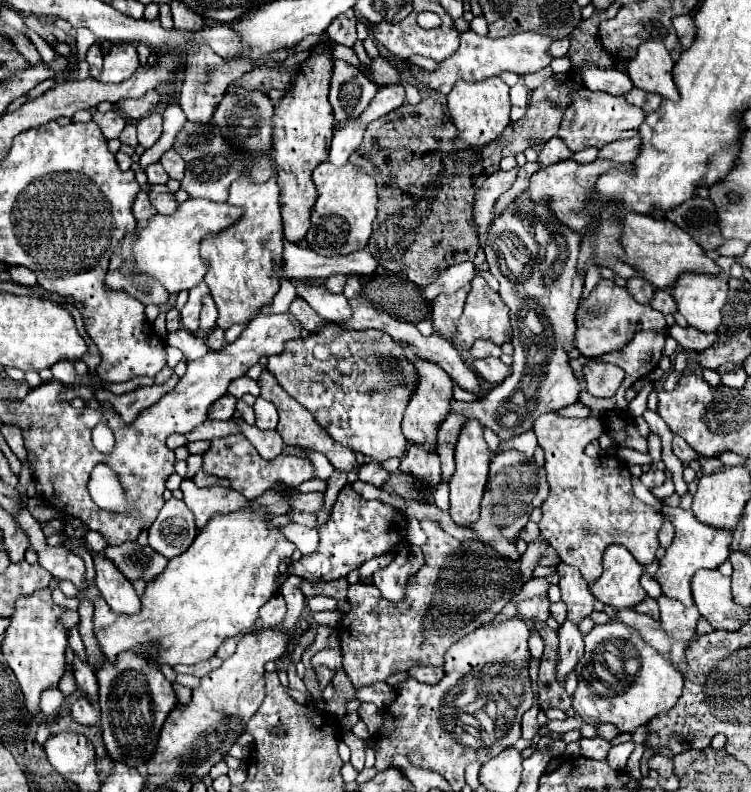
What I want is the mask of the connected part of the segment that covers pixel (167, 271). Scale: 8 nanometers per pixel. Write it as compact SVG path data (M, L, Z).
M188 199L186 203L182 203L178 207L178 211L174 215L168 215L168 217L156 215L156 217L148 219L138 233L138 239L134 241L134 257L138 263L138 271L144 271L148 277L162 281L162 285L168 289L168 293L180 293L184 289L196 287L206 275L206 261L200 257L200 241L206 235L220 233L224 227L228 229L230 225L234 225L234 221L238 221L238 217L242 217L242 209L232 207L228 203L216 203L216 201L206 201L206 199Z

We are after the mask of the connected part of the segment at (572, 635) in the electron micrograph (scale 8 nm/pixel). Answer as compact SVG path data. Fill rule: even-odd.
M566 621L560 627L558 637L560 637L560 645L558 645L556 677L558 677L558 683L564 687L568 673L576 667L578 659L584 655L584 641L582 641L582 635L578 631L578 625L574 625L572 621Z

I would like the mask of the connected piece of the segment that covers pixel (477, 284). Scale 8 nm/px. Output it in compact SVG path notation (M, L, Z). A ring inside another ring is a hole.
M476 275L472 281L472 291L464 303L464 313L458 319L456 325L456 333L454 333L454 347L458 351L468 351L472 347L474 341L478 339L486 339L492 341L496 345L504 345L506 341L510 341L510 317L508 317L508 309L502 303L502 299L498 297L496 291L492 291L486 283L484 277Z

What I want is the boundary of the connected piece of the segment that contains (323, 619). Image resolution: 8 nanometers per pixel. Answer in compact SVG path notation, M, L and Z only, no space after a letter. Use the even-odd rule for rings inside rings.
M314 613L314 621L318 625L330 625L330 627L336 627L340 617L342 617L342 613Z

